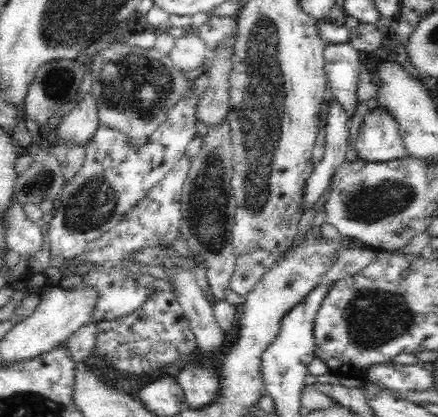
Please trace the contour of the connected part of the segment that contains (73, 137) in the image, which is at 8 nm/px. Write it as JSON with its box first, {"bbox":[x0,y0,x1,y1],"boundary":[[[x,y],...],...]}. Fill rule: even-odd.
{"bbox":[55,91,99,145],"boundary":[[[92,91],[85,93],[69,114],[65,115],[55,133],[60,140],[85,145],[99,126],[99,105]]]}

